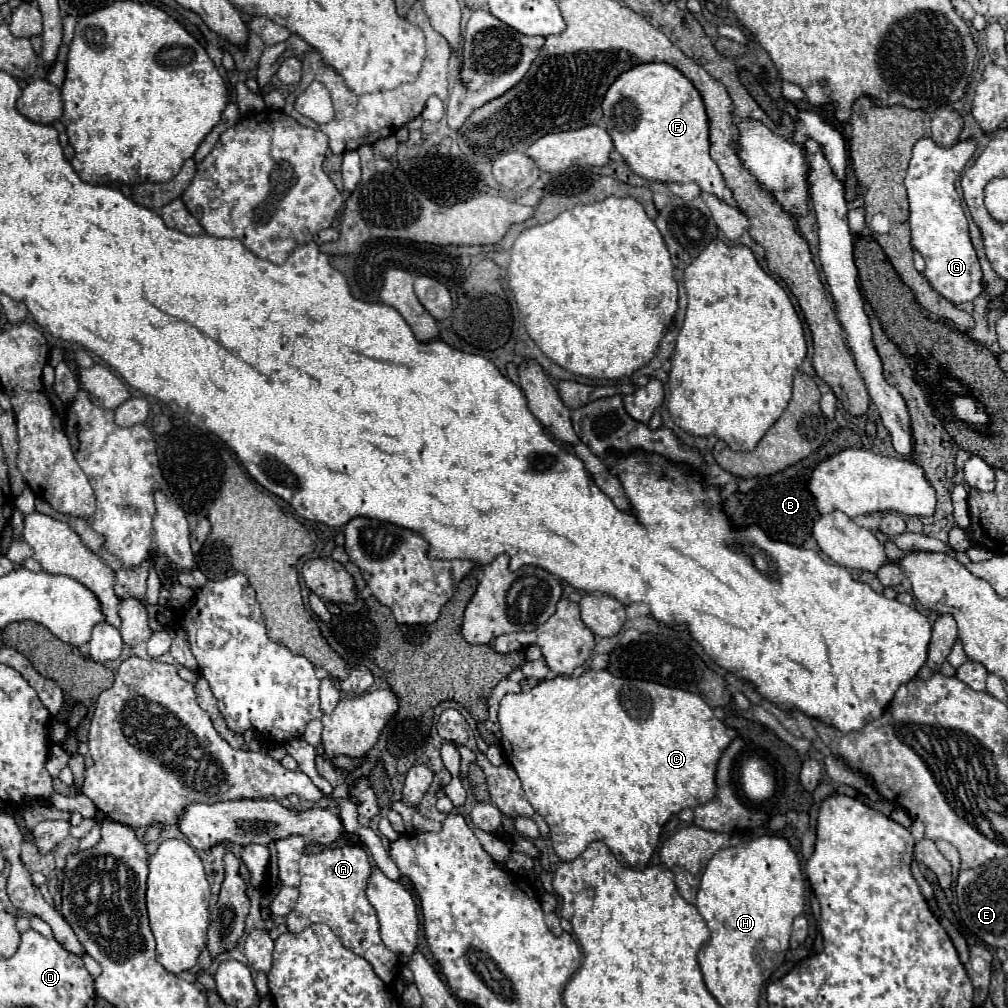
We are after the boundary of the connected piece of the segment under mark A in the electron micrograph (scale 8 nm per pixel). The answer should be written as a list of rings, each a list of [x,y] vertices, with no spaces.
[[[355,844],[325,848],[319,854],[305,854],[301,858],[299,870],[299,900],[295,908],[287,914],[289,932],[303,932],[313,922],[323,922],[337,934],[345,948],[365,958],[385,984],[393,984],[393,980],[399,976],[401,962],[389,948],[385,948],[379,936],[379,922],[375,910],[365,896],[367,878],[371,874],[367,852]]]

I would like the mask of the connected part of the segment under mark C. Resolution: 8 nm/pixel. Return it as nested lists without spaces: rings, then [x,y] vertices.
[[[589,670],[583,676],[577,678],[551,678],[543,680],[537,686],[533,686],[529,692],[519,692],[519,694],[505,694],[499,706],[499,724],[501,724],[501,750],[505,760],[515,768],[515,772],[521,778],[525,796],[529,804],[545,818],[549,824],[549,836],[553,842],[553,848],[557,856],[565,862],[577,858],[591,842],[601,840],[609,846],[609,850],[615,856],[621,856],[625,864],[629,866],[645,866],[651,859],[655,848],[659,845],[659,834],[661,834],[661,824],[669,820],[669,816],[681,812],[683,808],[695,808],[699,804],[705,804],[715,796],[715,768],[717,760],[723,754],[723,750],[731,744],[731,740],[737,736],[733,728],[727,728],[721,720],[715,718],[713,710],[699,698],[697,694],[679,690],[679,688],[669,688],[663,684],[647,682],[647,680],[629,680],[629,678],[617,678],[609,674],[607,670],[595,672]]]

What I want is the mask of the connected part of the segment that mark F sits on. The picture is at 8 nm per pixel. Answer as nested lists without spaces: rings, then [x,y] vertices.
[[[663,62],[637,64],[635,68],[617,76],[617,80],[609,86],[609,92],[605,92],[601,108],[603,108],[603,124],[611,134],[613,148],[625,158],[633,174],[655,182],[679,182],[679,184],[697,182],[703,192],[711,192],[719,200],[737,206],[717,164],[709,156],[709,126],[701,94],[677,68]]]

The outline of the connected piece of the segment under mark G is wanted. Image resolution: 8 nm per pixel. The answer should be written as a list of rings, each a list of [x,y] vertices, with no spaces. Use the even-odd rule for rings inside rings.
[[[921,138],[913,146],[913,156],[905,176],[909,198],[909,226],[911,246],[923,256],[929,284],[953,304],[971,302],[983,292],[983,272],[969,236],[969,222],[965,218],[961,198],[955,190],[955,180],[975,154],[977,142],[973,138],[961,140],[951,148],[937,146],[931,138]]]

